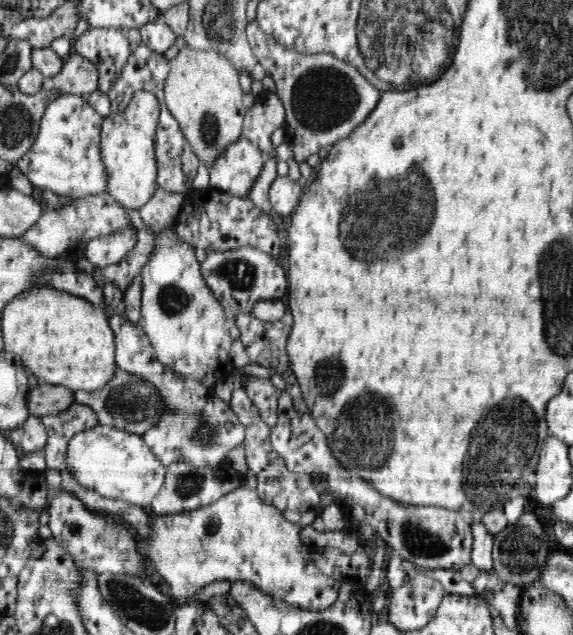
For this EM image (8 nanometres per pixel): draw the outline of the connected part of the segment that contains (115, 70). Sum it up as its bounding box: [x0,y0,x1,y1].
[72,28,132,94]

